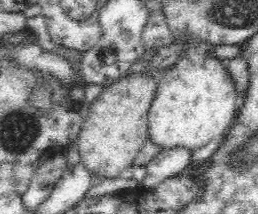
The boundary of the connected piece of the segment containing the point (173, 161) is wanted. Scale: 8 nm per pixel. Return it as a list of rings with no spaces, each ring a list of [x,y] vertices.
[[[183,148],[161,150],[153,156],[144,168],[146,176],[139,183],[140,189],[148,191],[160,184],[166,177],[177,176],[189,171],[189,158],[193,152]]]

